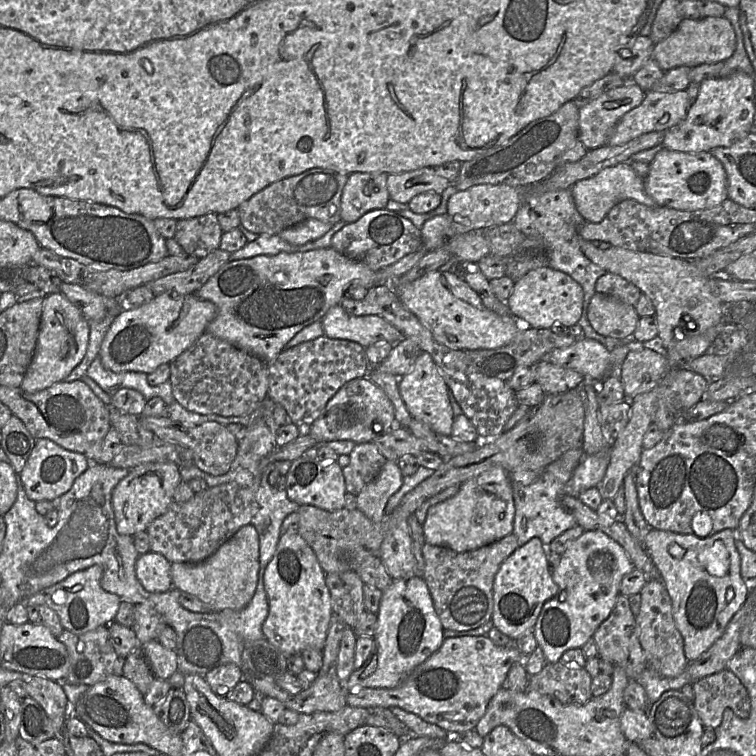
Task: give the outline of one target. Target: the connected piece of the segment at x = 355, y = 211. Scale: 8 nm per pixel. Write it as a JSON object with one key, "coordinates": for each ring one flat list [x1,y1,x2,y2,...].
{"coordinates":[[353,172,343,188,340,216,344,223,357,221,365,213,386,208,390,199,383,172]]}

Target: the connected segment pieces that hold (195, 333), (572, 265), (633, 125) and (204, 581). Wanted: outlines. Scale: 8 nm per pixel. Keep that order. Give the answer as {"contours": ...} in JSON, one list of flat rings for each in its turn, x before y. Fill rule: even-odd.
{"contours":[[[163,292,140,306,125,305,103,338,99,358,103,366,113,372,143,372,147,375,160,365,169,364,194,344,216,315,216,305,195,294]],[[570,188,552,191,527,190,513,220,513,223,526,237,544,242,550,254,550,267,568,274,582,286,584,293,582,315,577,324,583,329,583,338,596,340,611,351,612,347,616,346,612,341,613,338,598,334,587,317,589,303,596,293,596,281,607,271,589,260,580,248,578,242,579,228,584,222,586,221,576,208]],[[648,90,641,104,618,121,606,145,618,146,645,133,666,131,685,119,689,107,690,100,686,90]],[[255,526,241,527,209,558,198,563,171,563,173,588,192,594,208,604,212,611,241,610,252,600,260,569,260,542]]]}

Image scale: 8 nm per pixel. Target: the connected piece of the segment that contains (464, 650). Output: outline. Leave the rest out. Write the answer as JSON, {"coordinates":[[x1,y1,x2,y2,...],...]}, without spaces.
{"coordinates":[[486,635,461,636,445,638,440,648,413,671,395,688,354,688,346,692,346,702,353,707,361,708,393,708,399,707,435,724,449,734,457,734,475,730,476,725,484,716,491,698,504,687,511,666,525,657,514,645,498,646]]}

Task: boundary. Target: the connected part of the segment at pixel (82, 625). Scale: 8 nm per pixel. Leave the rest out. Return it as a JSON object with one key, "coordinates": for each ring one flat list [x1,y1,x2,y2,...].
{"coordinates":[[95,564,69,575,62,581,43,588,37,593,20,601,26,605,45,605,54,610,64,629,75,634,82,634,100,626,107,626,114,621,121,599,114,593,107,592,100,586,103,567]]}

